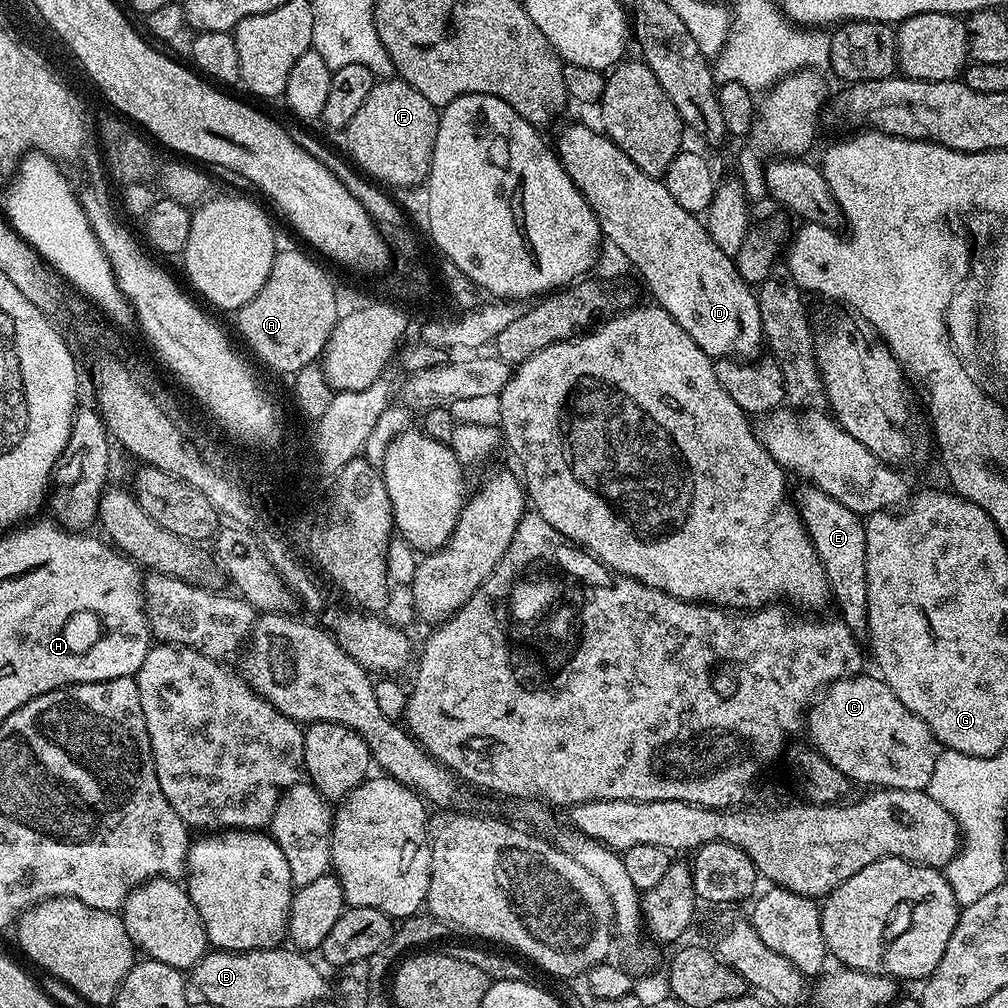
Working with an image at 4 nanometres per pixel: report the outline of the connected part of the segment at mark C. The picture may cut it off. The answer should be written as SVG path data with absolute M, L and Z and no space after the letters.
M853 674L844 677L842 680L835 680L829 684L822 693L822 698L817 699L815 703L809 707L806 713L806 736L810 741L811 747L826 760L830 762L830 766L836 766L838 770L842 770L842 774L846 774L848 780L860 784L872 784L873 789L877 788L897 788L898 790L924 790L927 789L930 782L930 774L934 772L934 762L938 755L938 745L932 738L932 731L926 726L926 722L922 722L922 718L918 718L910 710L906 710L906 706L902 706L902 702L898 702L898 694L894 694L894 690L890 690L888 683L879 675L864 676L865 674Z

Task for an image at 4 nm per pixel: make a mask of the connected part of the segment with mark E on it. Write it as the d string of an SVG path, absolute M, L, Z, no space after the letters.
M811 484L803 485L804 488L795 489L794 503L803 520L804 527L808 532L815 552L823 564L824 573L827 576L829 595L838 604L838 616L843 621L855 620L867 621L868 618L868 595L866 594L866 542L863 519L853 513L836 499L828 496L822 490Z

